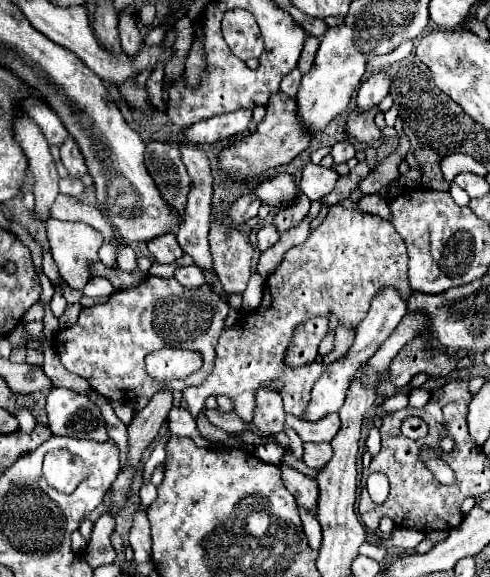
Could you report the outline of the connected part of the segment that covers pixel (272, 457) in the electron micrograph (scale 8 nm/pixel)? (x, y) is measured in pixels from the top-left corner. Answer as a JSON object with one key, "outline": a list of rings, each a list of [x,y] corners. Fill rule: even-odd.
{"outline":[[[273,442],[257,446],[255,454],[257,454],[259,460],[263,460],[263,462],[269,462],[269,464],[281,464],[285,450],[287,450],[287,448],[285,448],[281,442]]]}

